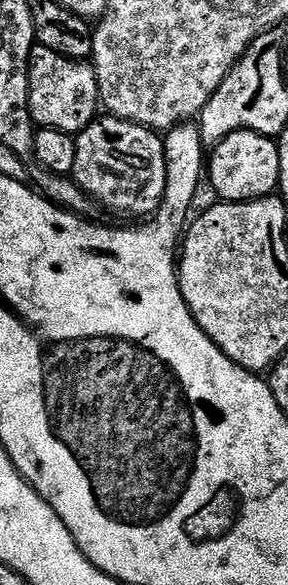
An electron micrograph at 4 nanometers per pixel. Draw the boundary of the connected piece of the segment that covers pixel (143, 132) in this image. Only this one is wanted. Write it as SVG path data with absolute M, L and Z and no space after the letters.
M99 116L96 117L84 130L79 131L74 135L75 140L75 159L73 166L69 171L70 177L75 177L75 182L88 194L91 198L96 198L99 201L99 206L103 210L108 210L108 215L115 218L129 218L132 214L142 214L143 209L152 201L160 198L159 183L161 180L161 163L163 160L163 138L156 131L150 130L148 126L138 126L136 122L127 122L124 118L114 116Z

